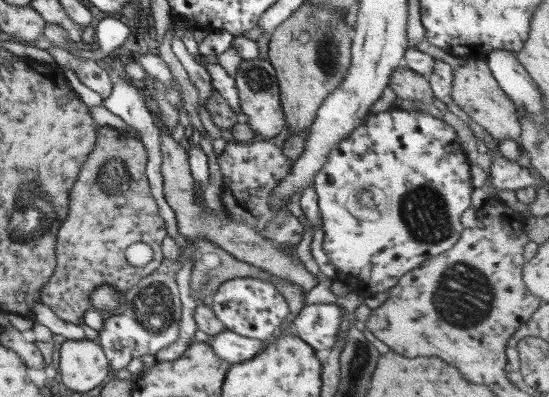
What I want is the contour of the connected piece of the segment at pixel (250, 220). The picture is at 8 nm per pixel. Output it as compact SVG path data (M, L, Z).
M227 137L222 153L217 157L217 163L222 173L218 199L223 212L234 219L234 222L250 224L254 232L264 240L272 240L278 245L297 245L303 236L303 227L296 217L293 217L286 205L272 213L268 207L268 198L279 181L285 179L292 166L292 161L286 159L277 141L252 141L251 144L232 143Z

